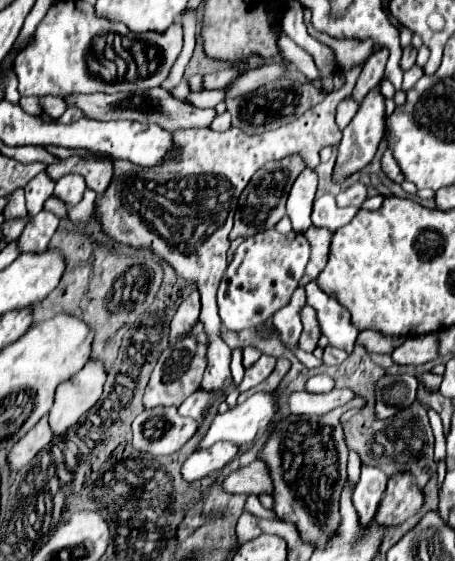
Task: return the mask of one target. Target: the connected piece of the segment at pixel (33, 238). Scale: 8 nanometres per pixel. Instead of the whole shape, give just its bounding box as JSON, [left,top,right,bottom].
[17,211,59,253]

